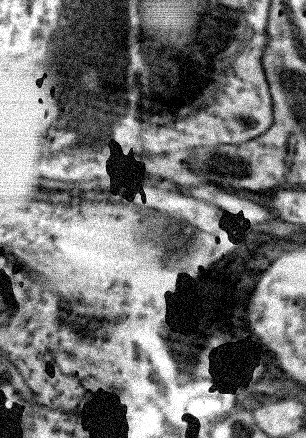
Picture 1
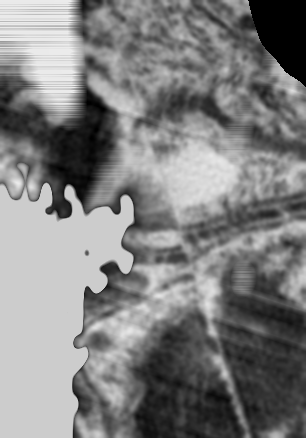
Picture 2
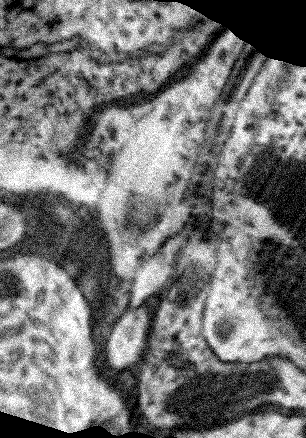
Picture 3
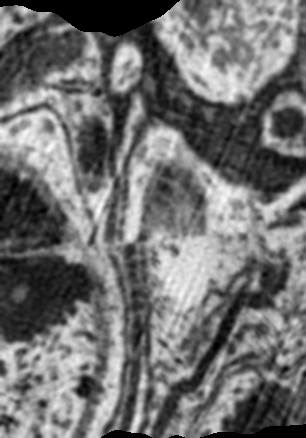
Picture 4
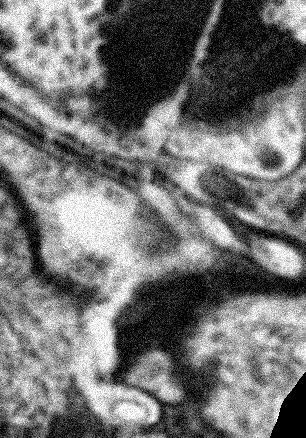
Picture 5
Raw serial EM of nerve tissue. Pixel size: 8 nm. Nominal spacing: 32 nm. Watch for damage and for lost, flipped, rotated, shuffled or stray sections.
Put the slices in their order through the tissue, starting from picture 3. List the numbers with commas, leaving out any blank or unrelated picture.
3, 5, 2, 1, 4

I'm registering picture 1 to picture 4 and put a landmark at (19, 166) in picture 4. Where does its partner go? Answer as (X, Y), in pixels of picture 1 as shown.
(219, 91)

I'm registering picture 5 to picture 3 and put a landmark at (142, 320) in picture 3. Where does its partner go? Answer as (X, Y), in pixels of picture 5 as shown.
(253, 238)

